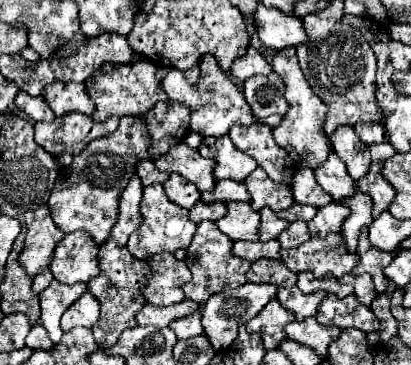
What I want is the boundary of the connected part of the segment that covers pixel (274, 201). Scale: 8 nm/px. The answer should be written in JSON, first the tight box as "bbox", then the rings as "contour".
{"bbox":[245,167,295,211],"contour":[[[257,167],[245,179],[245,185],[249,189],[251,207],[255,211],[261,211],[263,207],[271,207],[273,211],[283,211],[295,203],[291,187],[289,185],[277,185],[273,179],[269,179],[265,169],[261,169],[261,167]]]}

